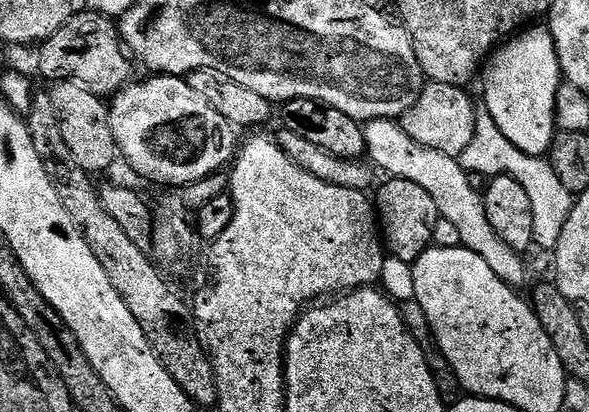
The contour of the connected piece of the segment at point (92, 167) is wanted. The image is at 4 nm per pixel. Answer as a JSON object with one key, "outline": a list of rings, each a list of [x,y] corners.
{"outline":[[[76,82],[57,83],[51,95],[59,116],[62,136],[65,137],[66,146],[73,153],[74,160],[90,175],[98,176],[98,173],[106,171],[118,158],[107,103]]]}

